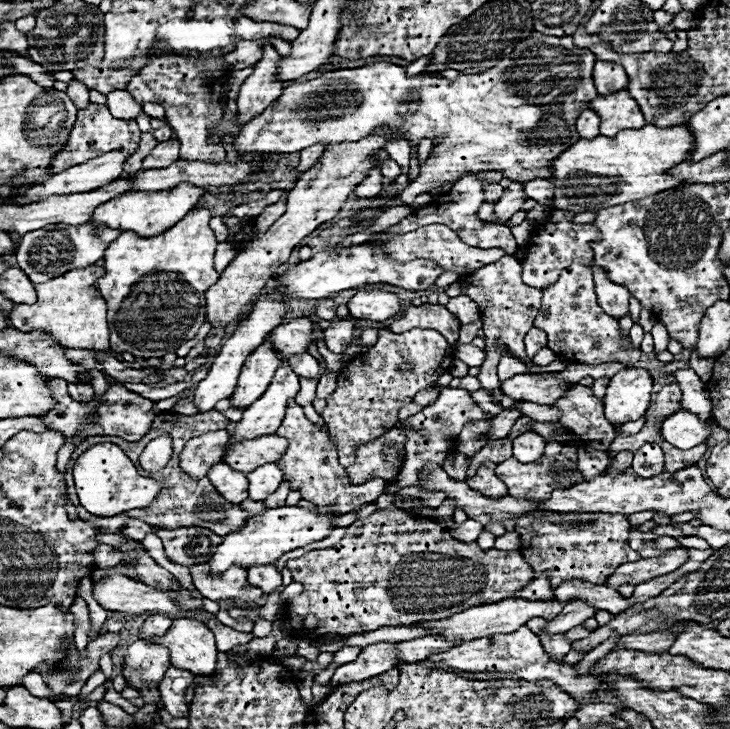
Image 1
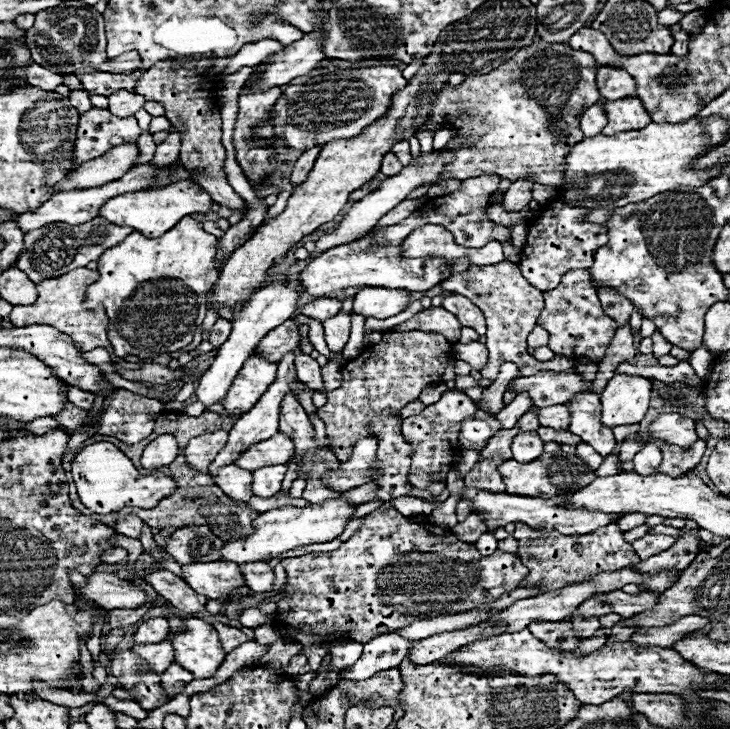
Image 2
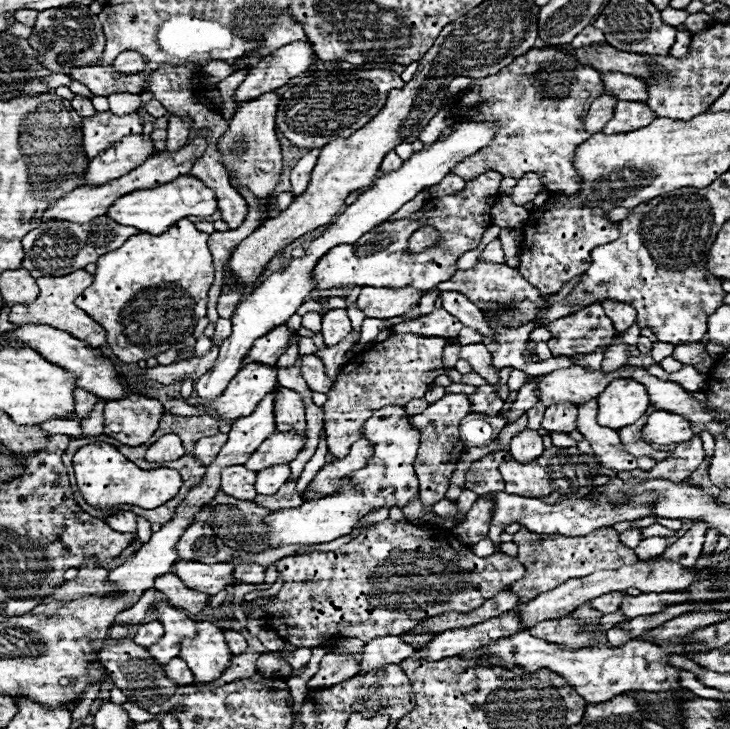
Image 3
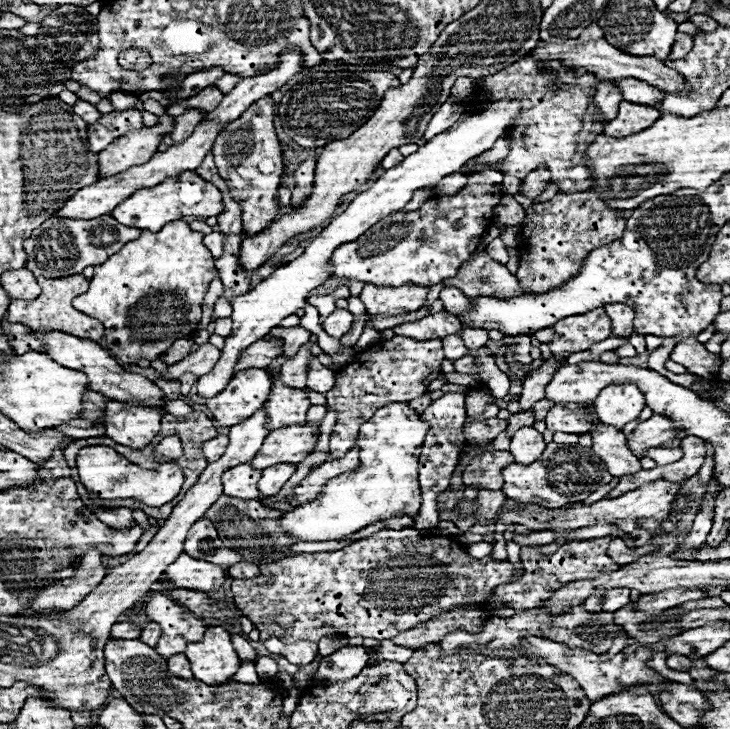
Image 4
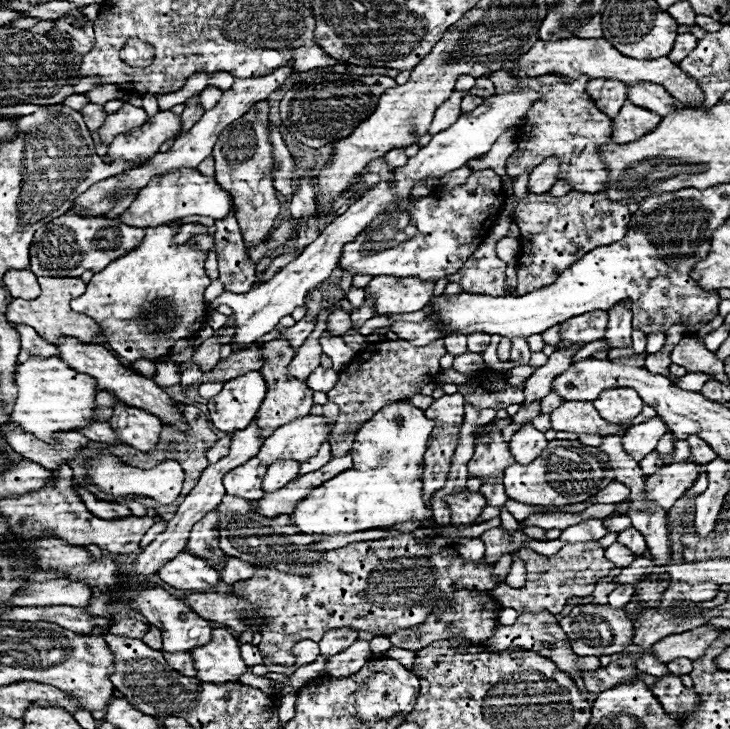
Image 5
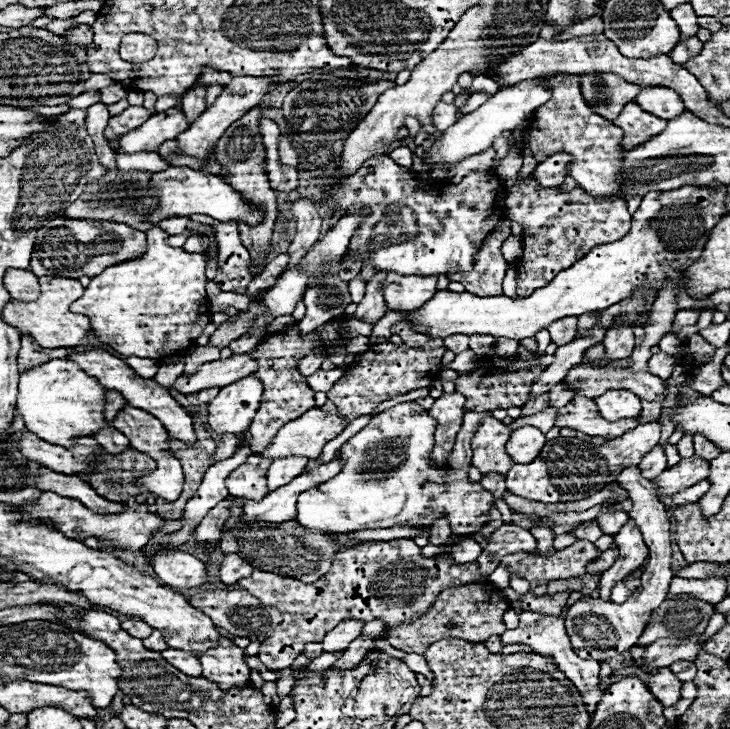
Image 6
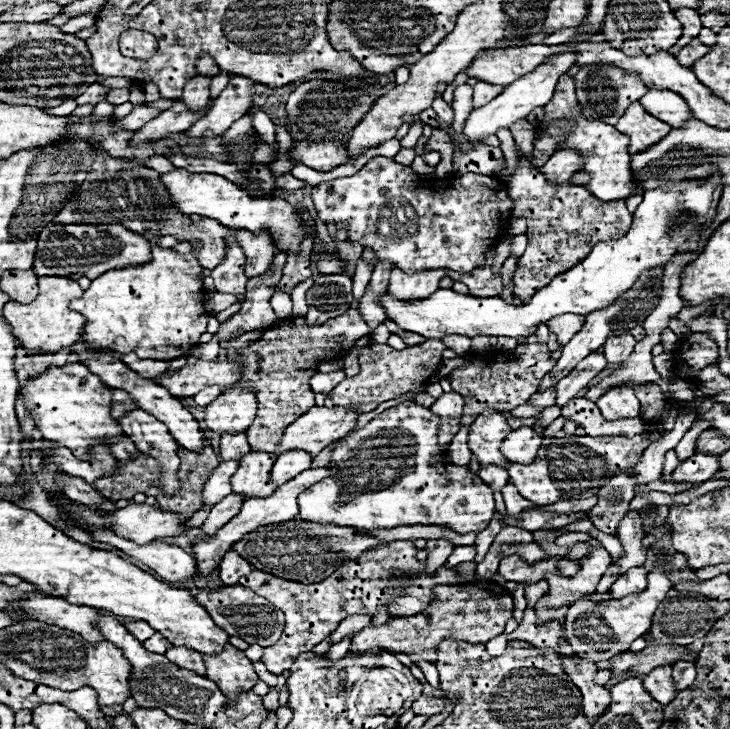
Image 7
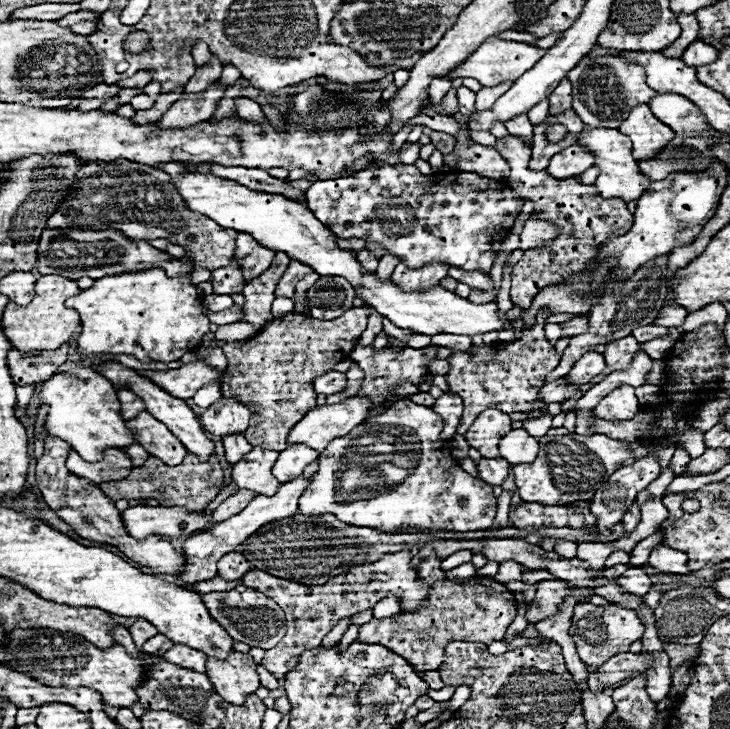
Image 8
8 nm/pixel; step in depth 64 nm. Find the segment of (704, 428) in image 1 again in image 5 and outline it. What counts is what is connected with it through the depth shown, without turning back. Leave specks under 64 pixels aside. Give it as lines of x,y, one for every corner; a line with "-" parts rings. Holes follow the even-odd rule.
658,416
648,422
634,424
622,436
622,448
626,448
626,452
630,452
630,456
636,462
640,462
646,454
656,450
656,444
664,432
666,432
666,424

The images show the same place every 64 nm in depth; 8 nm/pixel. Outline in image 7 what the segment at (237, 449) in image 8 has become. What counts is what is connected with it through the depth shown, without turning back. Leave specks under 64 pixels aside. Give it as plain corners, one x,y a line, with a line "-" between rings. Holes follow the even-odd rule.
226,434
220,442
220,456
222,460
238,460
246,452
250,452
250,444
246,442
244,434

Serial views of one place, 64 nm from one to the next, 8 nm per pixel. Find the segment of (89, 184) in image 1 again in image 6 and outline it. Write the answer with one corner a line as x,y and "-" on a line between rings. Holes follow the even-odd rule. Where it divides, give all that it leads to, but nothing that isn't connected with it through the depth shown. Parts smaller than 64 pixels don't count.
180,106
170,108
166,112
154,114
146,124
120,136
120,152
134,154
134,152
156,152
158,146
166,140
174,140
180,132
190,126

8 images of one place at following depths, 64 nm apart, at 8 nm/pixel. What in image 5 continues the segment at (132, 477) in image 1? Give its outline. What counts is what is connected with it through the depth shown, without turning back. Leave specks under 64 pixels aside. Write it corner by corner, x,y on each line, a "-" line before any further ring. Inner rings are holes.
96,452
94,458
86,460
88,464
88,482
96,484
98,488
102,488
106,494
112,496
124,496
124,494
142,494
146,498
152,498
160,504
172,504
182,490
182,480
184,480
184,472
182,466
176,460
164,460
162,464
158,464
152,470
140,470
134,466
124,466
118,458
110,456
110,454
102,454

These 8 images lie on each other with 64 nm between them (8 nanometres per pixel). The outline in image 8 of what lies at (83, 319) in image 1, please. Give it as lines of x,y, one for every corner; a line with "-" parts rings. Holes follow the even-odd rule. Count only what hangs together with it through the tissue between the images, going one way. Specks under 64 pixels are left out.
40,276
36,282
36,296
28,306
8,304
2,318
4,336
10,340
14,350
30,352
30,350
54,350
72,338
76,328
80,326
80,316
72,308
66,308
64,302
70,296
78,296
80,288
74,280
66,280
64,276

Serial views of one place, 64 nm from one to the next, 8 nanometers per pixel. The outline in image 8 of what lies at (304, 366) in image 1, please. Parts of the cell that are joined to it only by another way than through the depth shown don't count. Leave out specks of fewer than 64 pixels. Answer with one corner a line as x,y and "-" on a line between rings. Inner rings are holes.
328,372
328,374
322,374
314,380
314,390
318,394
338,394
346,388
346,374
342,372

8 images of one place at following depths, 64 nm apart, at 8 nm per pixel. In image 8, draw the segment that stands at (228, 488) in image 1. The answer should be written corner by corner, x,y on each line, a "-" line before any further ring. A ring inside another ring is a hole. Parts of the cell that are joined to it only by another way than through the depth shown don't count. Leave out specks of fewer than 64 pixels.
254,448
238,464
234,464
232,480
238,484
238,488
248,488
258,494
272,496
280,488
280,482
272,474
272,466
278,456
280,452
276,450

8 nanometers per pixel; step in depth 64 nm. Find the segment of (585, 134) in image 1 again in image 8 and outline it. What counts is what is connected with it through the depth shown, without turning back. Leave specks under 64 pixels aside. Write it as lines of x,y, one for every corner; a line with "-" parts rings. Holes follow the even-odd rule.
598,56
582,58
582,62
568,72
572,82
572,108
584,124
592,128
618,128
638,104
648,104
656,92
646,84
646,70
626,58

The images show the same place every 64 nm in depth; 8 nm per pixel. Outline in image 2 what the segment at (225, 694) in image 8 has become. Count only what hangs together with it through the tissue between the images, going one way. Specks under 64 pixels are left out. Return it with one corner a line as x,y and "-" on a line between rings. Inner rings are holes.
188,618
186,630
180,632
178,636
172,636
172,644
176,650
174,660
178,664
182,664
186,670
190,670
194,674
194,678
212,678
216,674
216,670
222,666
222,662
226,660
226,652
220,644
216,628
210,622
200,620
200,618

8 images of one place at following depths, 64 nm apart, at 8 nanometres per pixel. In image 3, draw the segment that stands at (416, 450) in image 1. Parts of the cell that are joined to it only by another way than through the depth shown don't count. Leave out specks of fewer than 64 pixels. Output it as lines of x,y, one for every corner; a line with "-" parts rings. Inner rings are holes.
444,394
444,398
432,402
422,414
412,416
410,420
412,424
416,424
416,428
420,428
420,434
422,434
414,470
420,482
420,500
424,508
430,508
436,502
440,502
448,490
448,480
456,468
460,454
464,452
458,426
460,426
460,420
468,414
470,414
470,402
466,394

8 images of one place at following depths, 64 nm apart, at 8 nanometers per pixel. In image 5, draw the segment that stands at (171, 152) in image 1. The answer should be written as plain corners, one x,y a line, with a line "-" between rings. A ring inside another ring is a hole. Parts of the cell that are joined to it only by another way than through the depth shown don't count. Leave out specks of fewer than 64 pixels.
198,96
188,98
184,106
186,106
186,108
184,108
184,112
182,112
182,132
188,132
190,126
194,126
194,124
200,120
204,108
202,108
202,104
198,102

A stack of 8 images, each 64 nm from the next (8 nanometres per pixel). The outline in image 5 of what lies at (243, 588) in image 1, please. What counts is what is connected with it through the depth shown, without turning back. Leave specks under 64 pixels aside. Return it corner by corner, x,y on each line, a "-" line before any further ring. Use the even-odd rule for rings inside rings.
180,552
174,560
166,562
164,566
160,566
158,576
162,582
166,582
172,588
180,588
180,590
210,590
220,582
220,574
208,566
206,560
196,558
188,552

